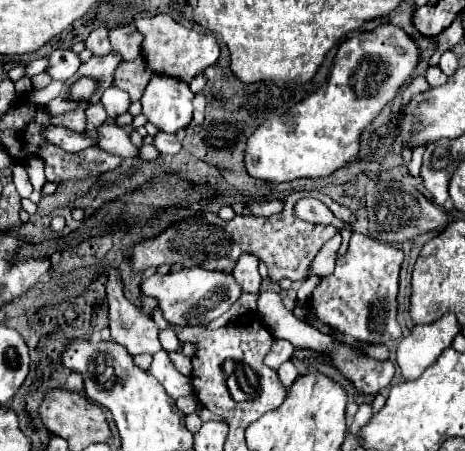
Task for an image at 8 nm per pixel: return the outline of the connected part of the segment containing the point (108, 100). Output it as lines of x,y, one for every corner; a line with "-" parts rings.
111,85
111,87
103,93
103,99
101,99
101,101
103,101
105,111
107,111
107,115
109,115
111,119
127,113
127,109
129,109
129,105
131,105
129,95
127,95
125,91
121,91
119,87
115,87
115,85

